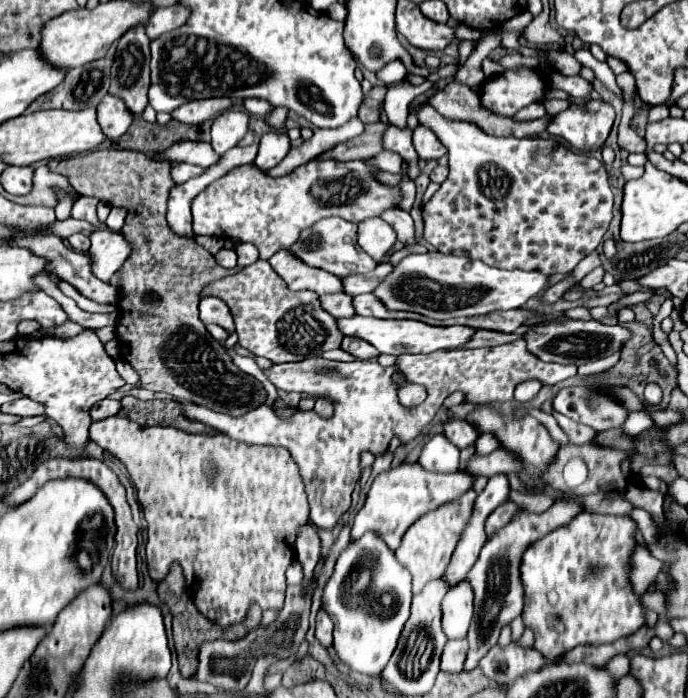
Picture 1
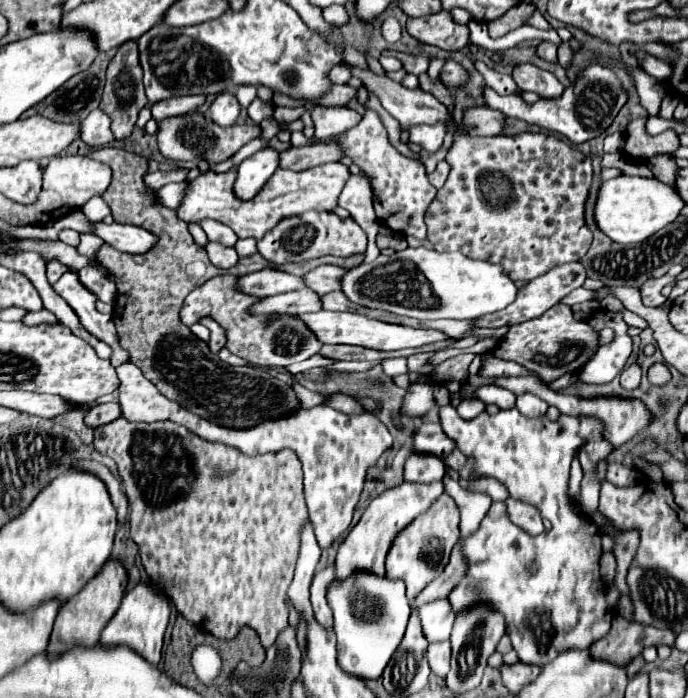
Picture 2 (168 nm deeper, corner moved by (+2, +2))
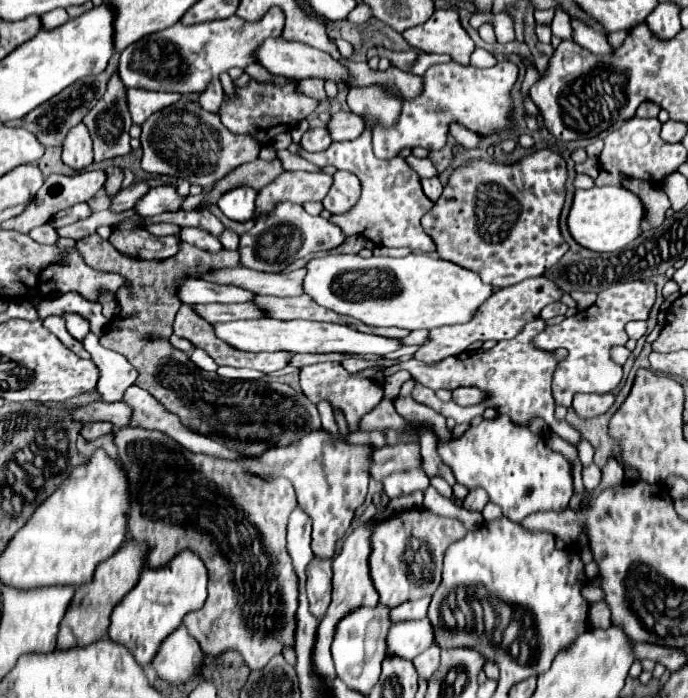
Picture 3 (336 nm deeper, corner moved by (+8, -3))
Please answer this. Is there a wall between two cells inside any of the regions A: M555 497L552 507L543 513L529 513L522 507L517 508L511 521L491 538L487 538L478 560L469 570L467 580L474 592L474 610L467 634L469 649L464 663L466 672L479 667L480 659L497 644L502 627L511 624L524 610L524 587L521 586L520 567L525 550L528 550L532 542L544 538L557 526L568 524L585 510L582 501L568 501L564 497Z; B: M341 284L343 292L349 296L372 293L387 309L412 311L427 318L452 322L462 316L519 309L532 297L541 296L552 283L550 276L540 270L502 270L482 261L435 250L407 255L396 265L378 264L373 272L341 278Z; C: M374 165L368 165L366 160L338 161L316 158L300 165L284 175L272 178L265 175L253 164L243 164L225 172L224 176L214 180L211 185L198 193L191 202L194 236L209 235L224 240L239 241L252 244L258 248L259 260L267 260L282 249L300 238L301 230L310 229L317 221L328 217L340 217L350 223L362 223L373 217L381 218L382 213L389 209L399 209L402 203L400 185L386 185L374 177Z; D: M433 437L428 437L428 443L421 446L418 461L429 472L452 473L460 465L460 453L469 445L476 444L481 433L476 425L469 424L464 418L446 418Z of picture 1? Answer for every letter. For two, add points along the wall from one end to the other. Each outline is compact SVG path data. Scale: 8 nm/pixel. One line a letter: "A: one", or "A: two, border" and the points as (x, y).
A: one
B: two, border (395, 265), (392, 271), (374, 289), (373, 293)
C: one
D: two, border (439, 431), (450, 441), (460, 449)

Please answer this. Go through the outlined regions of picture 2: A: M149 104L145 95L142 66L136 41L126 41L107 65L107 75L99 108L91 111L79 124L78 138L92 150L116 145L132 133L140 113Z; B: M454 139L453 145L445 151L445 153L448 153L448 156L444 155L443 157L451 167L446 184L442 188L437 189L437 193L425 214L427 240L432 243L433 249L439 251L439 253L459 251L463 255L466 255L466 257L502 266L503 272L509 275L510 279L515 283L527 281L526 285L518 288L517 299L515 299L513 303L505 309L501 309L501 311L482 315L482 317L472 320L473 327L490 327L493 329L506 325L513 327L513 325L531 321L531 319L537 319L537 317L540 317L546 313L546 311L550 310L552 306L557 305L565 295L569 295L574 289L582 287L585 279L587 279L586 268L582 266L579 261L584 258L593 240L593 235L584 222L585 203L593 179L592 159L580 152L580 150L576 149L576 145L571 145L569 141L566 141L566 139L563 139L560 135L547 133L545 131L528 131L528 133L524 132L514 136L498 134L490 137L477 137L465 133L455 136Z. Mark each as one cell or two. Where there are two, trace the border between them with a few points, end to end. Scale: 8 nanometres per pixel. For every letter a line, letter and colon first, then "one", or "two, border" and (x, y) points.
A: two, border (99, 107), (109, 117), (109, 128), (116, 142)
B: two, border (578, 261), (565, 262), (553, 266), (527, 282)

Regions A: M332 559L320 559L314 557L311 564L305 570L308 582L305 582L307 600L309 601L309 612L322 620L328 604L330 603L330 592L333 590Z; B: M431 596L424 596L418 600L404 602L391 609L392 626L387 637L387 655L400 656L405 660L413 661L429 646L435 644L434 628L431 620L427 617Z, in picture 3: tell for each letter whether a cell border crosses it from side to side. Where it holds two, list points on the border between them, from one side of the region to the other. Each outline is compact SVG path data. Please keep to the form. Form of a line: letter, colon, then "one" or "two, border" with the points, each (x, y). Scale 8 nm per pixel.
A: one
B: two, border (426, 617), (405, 619), (393, 623)

